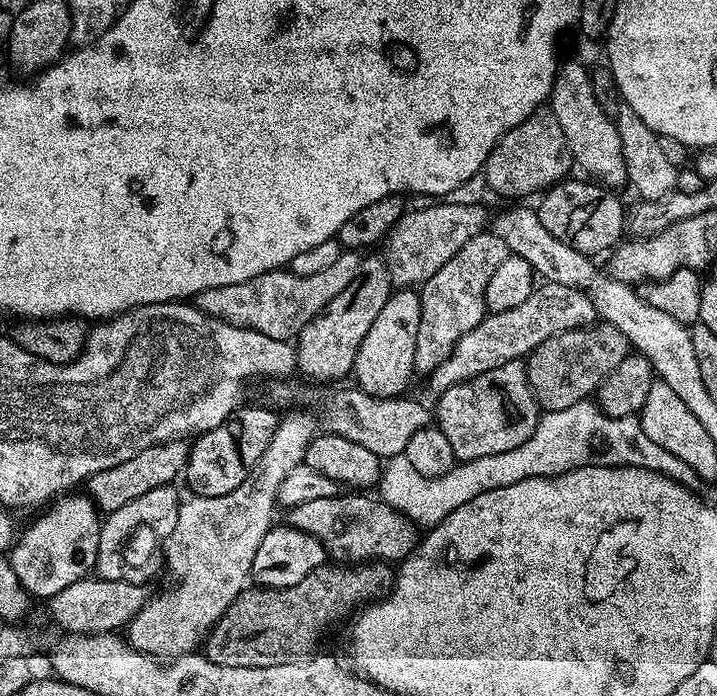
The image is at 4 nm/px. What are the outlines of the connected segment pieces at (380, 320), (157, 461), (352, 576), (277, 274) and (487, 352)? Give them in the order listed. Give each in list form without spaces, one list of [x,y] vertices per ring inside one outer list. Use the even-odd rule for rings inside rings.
[[[404,286],[393,291],[386,298],[386,306],[382,306],[382,314],[374,318],[370,330],[366,330],[366,338],[362,338],[362,346],[358,346],[355,383],[367,396],[376,396],[379,400],[390,400],[399,397],[408,388],[412,376],[416,372],[414,366],[414,342],[418,334],[418,322],[422,318],[419,291]]]
[[[184,438],[150,446],[142,454],[134,454],[134,458],[91,476],[86,481],[86,495],[101,513],[122,510],[126,502],[134,502],[134,498],[142,498],[142,494],[158,490],[158,486],[172,484],[175,476],[187,469],[189,447],[189,441]]]
[[[365,562],[315,568],[302,578],[302,582],[298,582],[298,586],[249,586],[238,594],[238,598],[234,598],[234,602],[230,602],[226,614],[222,614],[220,621],[208,633],[202,644],[203,655],[218,666],[261,668],[294,664],[317,651],[315,648],[320,635],[335,620],[386,596],[393,579],[393,569],[387,563]]]
[[[356,250],[341,251],[339,258],[327,270],[318,274],[299,276],[291,270],[277,270],[258,274],[258,278],[249,278],[247,282],[234,282],[234,286],[214,286],[214,290],[202,290],[194,298],[199,312],[210,314],[222,322],[258,330],[266,338],[278,338],[291,341],[304,329],[354,278],[360,273],[362,256]]]
[[[541,283],[532,291],[530,298],[526,298],[526,302],[513,306],[511,310],[485,315],[483,322],[474,326],[470,334],[462,334],[452,353],[427,377],[428,388],[433,394],[445,392],[450,386],[478,374],[486,374],[486,370],[494,370],[511,360],[527,357],[528,353],[554,334],[587,328],[596,319],[596,311],[586,293],[570,286]]]

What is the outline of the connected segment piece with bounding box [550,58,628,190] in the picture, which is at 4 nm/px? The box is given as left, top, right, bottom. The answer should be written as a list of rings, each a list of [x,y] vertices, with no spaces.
[[[569,58],[565,64],[563,61],[557,67],[550,97],[550,110],[554,118],[558,118],[558,126],[562,126],[562,134],[566,134],[566,142],[575,167],[581,168],[585,177],[609,190],[619,189],[619,184],[628,184],[626,162],[622,158],[622,138],[618,138],[615,119],[609,113],[607,116],[604,113],[605,105],[598,102],[589,65]]]

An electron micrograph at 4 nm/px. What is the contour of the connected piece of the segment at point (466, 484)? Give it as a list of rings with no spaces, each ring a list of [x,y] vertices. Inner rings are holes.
[[[587,399],[574,402],[574,406],[566,406],[566,410],[544,412],[534,426],[534,434],[530,434],[522,446],[514,446],[514,450],[502,450],[502,454],[461,460],[441,476],[418,474],[418,470],[410,466],[410,458],[402,454],[389,456],[380,473],[378,496],[395,512],[407,516],[413,524],[431,526],[454,514],[458,506],[466,506],[466,502],[478,498],[478,494],[486,494],[486,490],[514,486],[514,482],[522,482],[526,478],[566,474],[584,466],[650,469],[690,489],[695,489],[700,482],[692,466],[647,437],[637,415],[606,415],[599,403]]]

